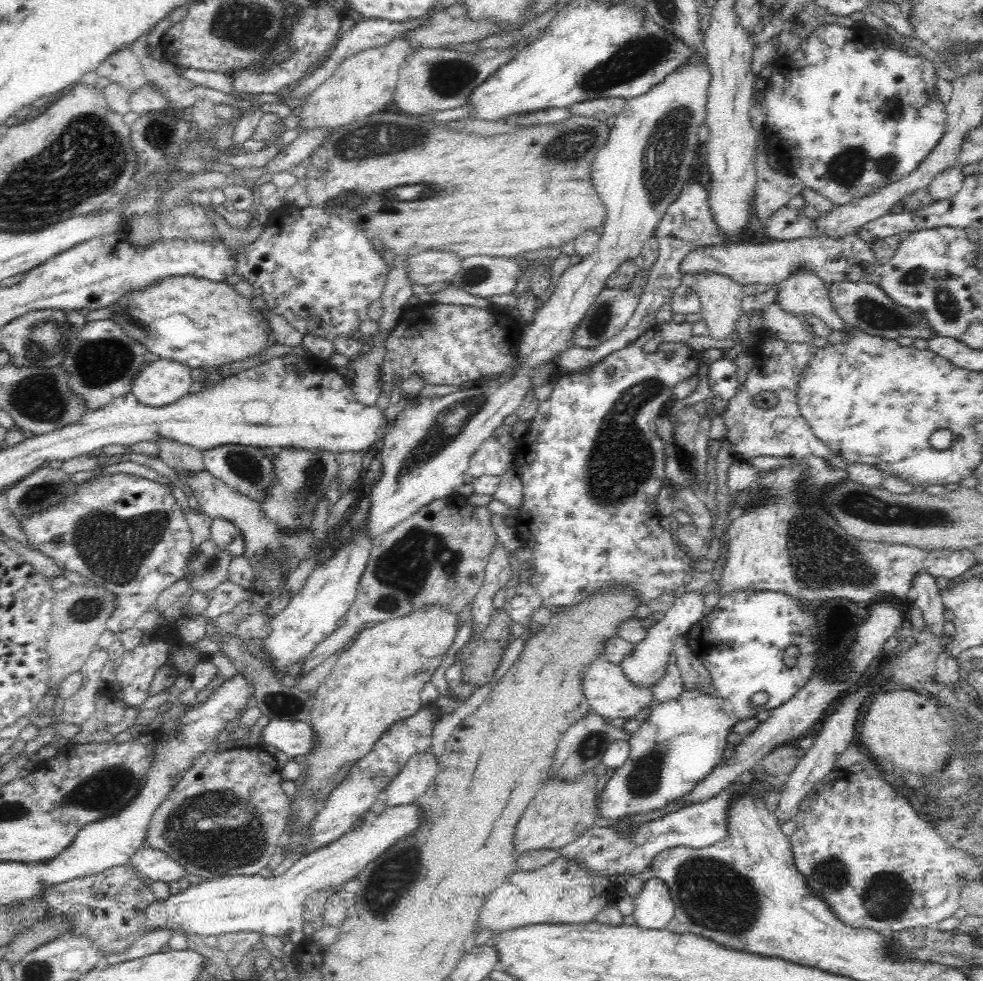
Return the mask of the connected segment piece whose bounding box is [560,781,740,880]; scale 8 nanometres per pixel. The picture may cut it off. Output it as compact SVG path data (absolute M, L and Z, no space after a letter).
M737 781L704 802L680 807L661 818L638 825L631 835L618 835L612 827L594 826L561 848L561 856L582 865L595 876L621 880L629 875L638 875L649 868L651 860L664 849L674 846L704 848L726 837L726 808L732 792L736 794L738 788L740 785Z

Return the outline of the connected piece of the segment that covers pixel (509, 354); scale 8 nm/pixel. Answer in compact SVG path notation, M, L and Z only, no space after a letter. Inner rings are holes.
M421 303L416 307L408 308L407 311L400 317L398 324L390 331L388 338L386 339L386 358L384 359L384 364L381 366L381 383L384 386L384 392L382 396L378 398L375 407L381 412L386 410L389 406L389 399L391 398L392 382L396 380L394 376L400 376L400 380L406 382L411 376L411 381L414 379L412 374L420 373L420 376L424 378L424 384L438 384L438 386L444 386L444 384L450 384L450 386L470 386L475 385L478 380L482 377L490 377L492 374L497 375L501 372L504 373L513 364L513 360L519 354L519 344L520 344L520 332L523 327L523 323L520 320L511 318L503 314L502 312L488 313L483 309L465 306L465 305L452 305L443 303Z

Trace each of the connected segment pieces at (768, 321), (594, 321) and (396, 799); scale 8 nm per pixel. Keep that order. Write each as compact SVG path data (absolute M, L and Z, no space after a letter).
M777 302L767 306L763 310L764 328L788 343L810 343L816 338L816 334L804 329L804 320L800 317L790 315L780 309Z
M640 267L636 276L632 278L630 286L626 286L626 288L602 288L598 292L598 296L594 298L594 302L590 304L590 308L585 310L586 314L582 316L582 320L576 324L576 328L572 328L572 338L568 340L568 344L592 348L592 346L598 346L602 341L608 340L620 332L628 319L635 313L650 271L651 268L643 269Z
M432 753L412 756L385 788L382 798L390 808L412 804L427 791L438 772L437 759Z

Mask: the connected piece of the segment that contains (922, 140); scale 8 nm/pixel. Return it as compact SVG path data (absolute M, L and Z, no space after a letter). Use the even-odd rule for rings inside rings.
M825 23L819 26L814 32L802 39L798 50L789 56L790 60L786 60L784 66L778 64L776 68L773 68L771 76L766 78L761 106L765 116L762 131L767 141L769 156L777 165L797 176L802 181L803 186L819 192L824 199L830 200L835 207L850 204L858 198L864 198L864 196L878 189L887 187L889 184L901 181L905 176L911 175L936 148L945 133L947 110L946 105L937 96L938 77L932 63L934 52L930 49L928 45L922 46L924 54L908 56L908 54L903 54L898 50L891 50L885 44L883 46L882 44L872 44L871 46L859 44L858 40L851 35L851 29L844 29L836 23Z

